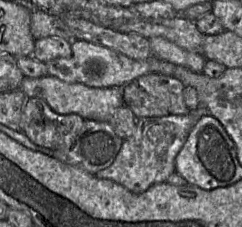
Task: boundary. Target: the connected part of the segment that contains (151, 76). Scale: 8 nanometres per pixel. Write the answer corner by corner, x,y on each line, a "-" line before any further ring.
148,73
138,77
135,82
146,93
156,98
170,114
190,113
184,100
186,86
179,79
159,73

